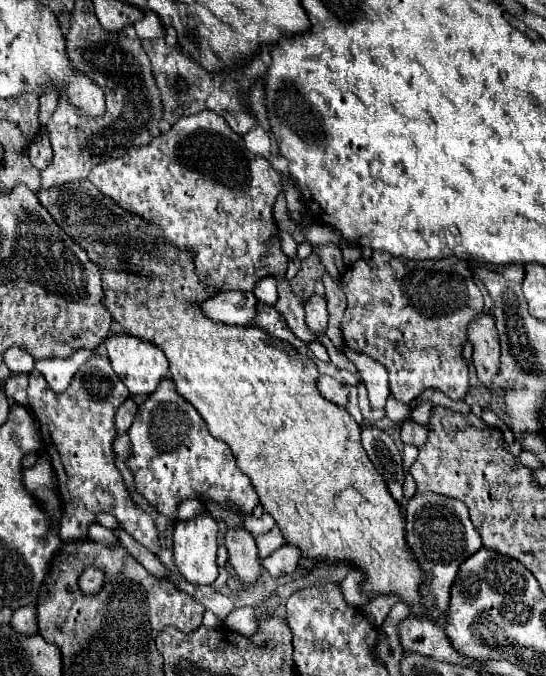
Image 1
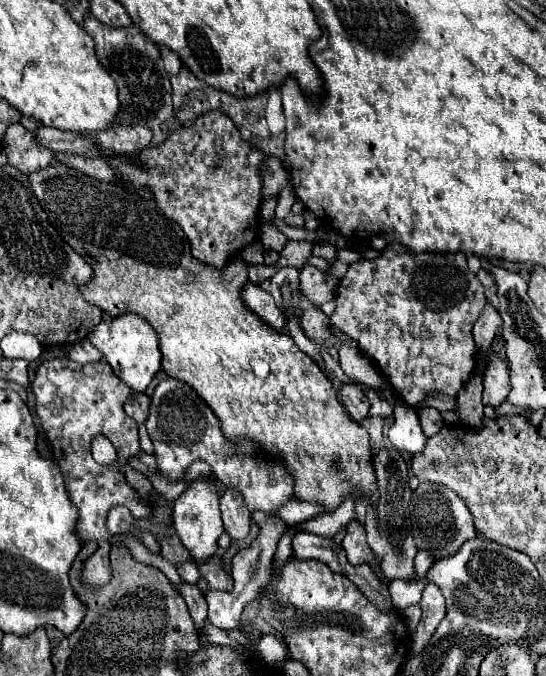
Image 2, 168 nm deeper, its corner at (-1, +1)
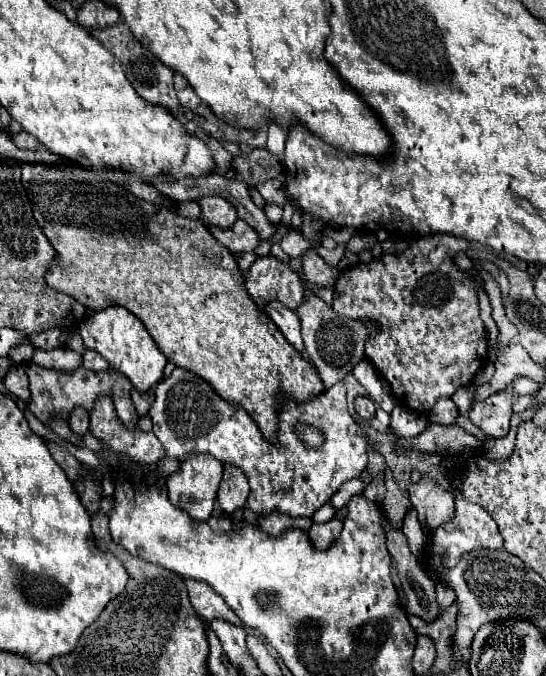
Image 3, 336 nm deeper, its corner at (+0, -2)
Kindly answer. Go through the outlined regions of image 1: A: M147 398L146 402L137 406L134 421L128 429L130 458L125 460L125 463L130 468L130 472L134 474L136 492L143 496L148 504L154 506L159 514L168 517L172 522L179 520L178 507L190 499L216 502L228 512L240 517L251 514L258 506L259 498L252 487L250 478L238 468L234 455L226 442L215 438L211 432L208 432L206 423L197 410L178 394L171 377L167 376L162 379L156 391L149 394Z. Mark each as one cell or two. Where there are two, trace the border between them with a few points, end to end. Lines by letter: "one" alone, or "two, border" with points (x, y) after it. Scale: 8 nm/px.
A: one

